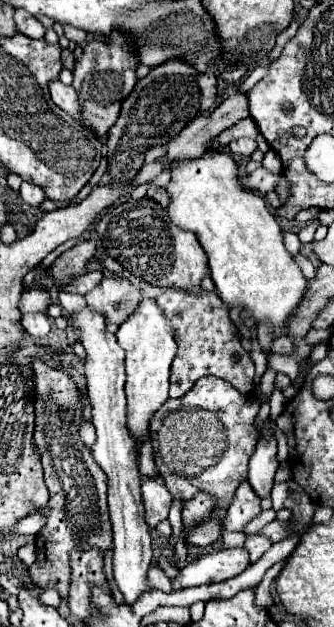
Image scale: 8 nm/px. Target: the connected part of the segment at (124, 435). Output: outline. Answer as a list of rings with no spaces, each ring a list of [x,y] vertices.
[[[82,309],[72,315],[72,325],[82,331],[82,345],[88,353],[86,363],[86,379],[88,379],[88,397],[92,403],[92,423],[96,427],[96,445],[92,447],[92,455],[96,463],[108,475],[108,509],[114,531],[114,577],[118,589],[122,591],[128,605],[134,605],[138,597],[154,587],[148,585],[146,573],[152,561],[150,533],[144,521],[144,507],[140,499],[140,471],[134,453],[136,441],[130,437],[126,425],[126,395],[124,395],[124,351],[116,341],[116,335],[104,329],[104,319],[90,311]]]

